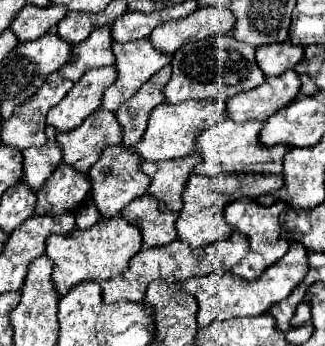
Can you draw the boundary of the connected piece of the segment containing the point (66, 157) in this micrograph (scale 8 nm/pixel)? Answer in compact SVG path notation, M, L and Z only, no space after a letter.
M97 109L77 129L57 133L57 143L63 151L63 163L85 175L107 147L121 145L121 127L115 113Z

